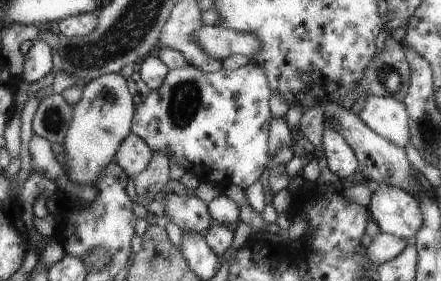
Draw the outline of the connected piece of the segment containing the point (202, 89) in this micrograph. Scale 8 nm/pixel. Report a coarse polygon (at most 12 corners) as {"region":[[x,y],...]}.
{"region":[[251,61],[169,70],[131,131],[230,192],[270,161]]}

